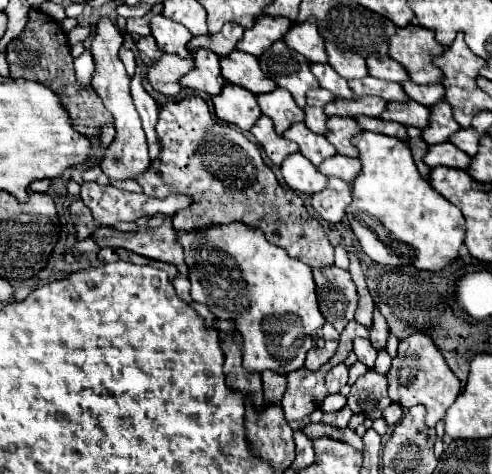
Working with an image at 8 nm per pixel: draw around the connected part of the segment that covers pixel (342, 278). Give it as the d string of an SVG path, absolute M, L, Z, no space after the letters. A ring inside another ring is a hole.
M329 267L327 271L313 271L313 275L317 281L319 309L325 321L329 321L341 333L355 315L359 301L357 287L349 271L343 271L339 267Z

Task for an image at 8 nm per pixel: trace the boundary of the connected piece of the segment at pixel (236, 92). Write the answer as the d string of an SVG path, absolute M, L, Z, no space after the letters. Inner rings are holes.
M225 83L219 95L213 95L213 107L215 115L231 125L237 125L241 131L249 131L251 123L259 119L261 111L259 105L255 103L255 95L251 95L247 89Z

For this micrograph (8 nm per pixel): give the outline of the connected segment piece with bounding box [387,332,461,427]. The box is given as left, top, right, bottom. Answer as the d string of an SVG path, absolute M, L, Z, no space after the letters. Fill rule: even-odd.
M414 333L413 337L407 337L405 341L399 344L399 353L393 359L391 371L389 371L389 397L403 405L403 407L413 407L413 405L423 405L427 409L425 415L425 425L435 427L449 405L457 399L461 391L459 379L451 373L447 363L443 363L443 355L439 355L439 349L431 339L427 339L425 333Z

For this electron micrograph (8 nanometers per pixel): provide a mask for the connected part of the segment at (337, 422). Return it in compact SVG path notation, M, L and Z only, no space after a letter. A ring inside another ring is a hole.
M343 407L341 411L335 411L335 413L323 413L321 421L327 425L333 425L333 427L347 427L351 415L353 415L353 411L349 407Z

